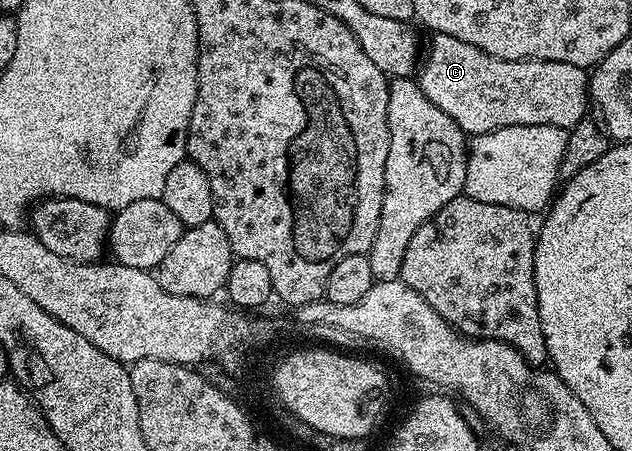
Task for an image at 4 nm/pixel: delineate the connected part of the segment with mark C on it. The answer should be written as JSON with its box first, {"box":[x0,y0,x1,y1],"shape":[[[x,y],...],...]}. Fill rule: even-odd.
{"box":[417,33,589,138],"shape":[[[434,33],[430,37],[431,45],[426,45],[421,67],[417,72],[419,89],[437,106],[437,110],[445,110],[453,122],[468,137],[474,138],[501,130],[505,126],[557,126],[572,129],[589,112],[589,76],[584,69],[569,66],[569,62],[549,62],[548,60],[502,60],[493,58],[493,54],[485,54],[485,50],[477,50],[477,46],[469,46],[469,42],[461,42],[461,38],[449,38],[449,34]]]}

